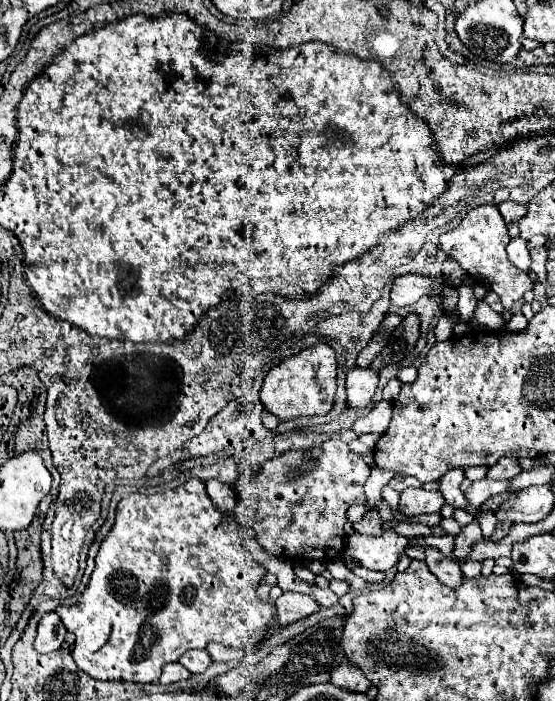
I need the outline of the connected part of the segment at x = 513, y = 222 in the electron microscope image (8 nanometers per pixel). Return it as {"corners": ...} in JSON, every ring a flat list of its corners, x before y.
{"corners":[[505,201,505,203,499,203,497,207,499,207,499,211,501,211,501,217,503,217,505,223,507,223,509,235,511,235,511,237,517,237,517,235,519,235,517,221,527,213,525,205,519,205,519,203,515,203,515,201]]}

